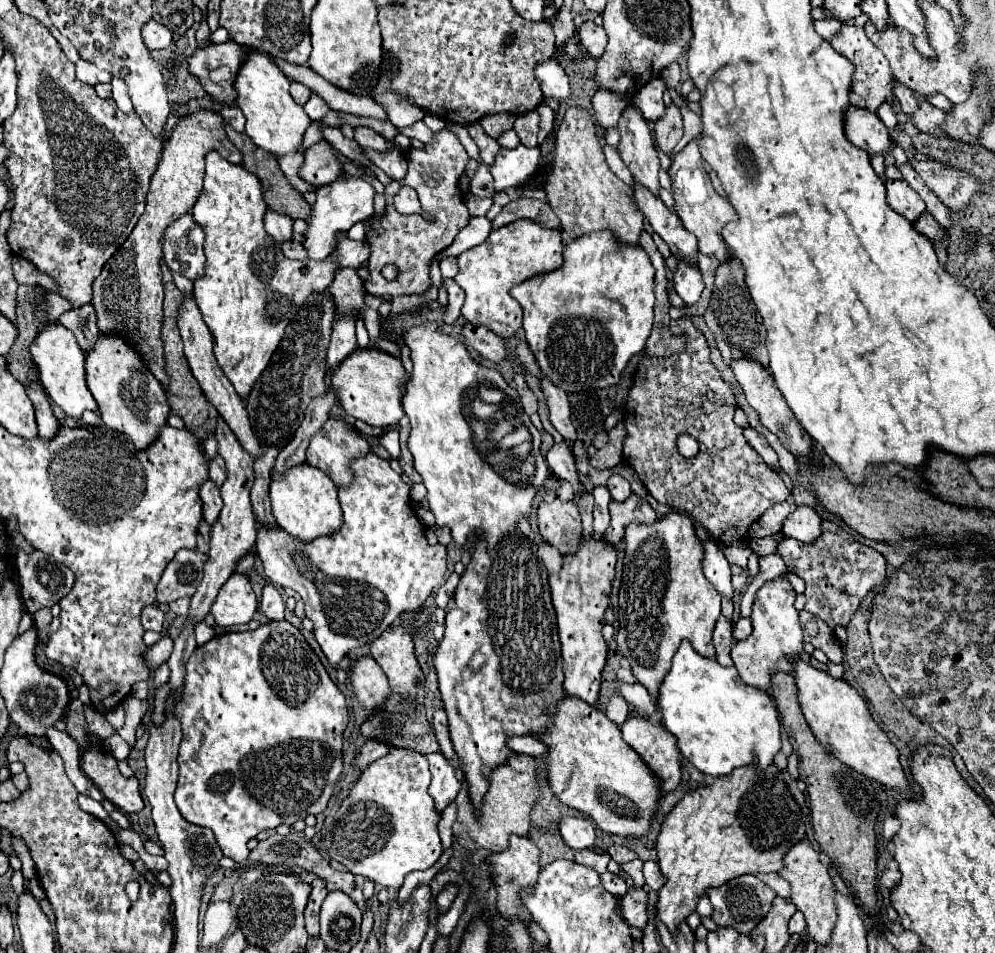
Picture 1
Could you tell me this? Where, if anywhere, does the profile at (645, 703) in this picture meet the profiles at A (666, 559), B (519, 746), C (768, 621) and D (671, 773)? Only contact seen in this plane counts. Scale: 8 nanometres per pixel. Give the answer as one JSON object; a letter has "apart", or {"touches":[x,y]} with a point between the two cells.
{"A":{"touches":[647,691]},"B":"apart","C":"apart","D":{"touches":[642,714]}}

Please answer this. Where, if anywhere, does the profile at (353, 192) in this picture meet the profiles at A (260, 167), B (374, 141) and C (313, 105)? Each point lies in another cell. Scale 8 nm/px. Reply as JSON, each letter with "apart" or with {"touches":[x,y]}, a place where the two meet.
{"A":{"touches":[310,214]},"B":"apart","C":"apart"}

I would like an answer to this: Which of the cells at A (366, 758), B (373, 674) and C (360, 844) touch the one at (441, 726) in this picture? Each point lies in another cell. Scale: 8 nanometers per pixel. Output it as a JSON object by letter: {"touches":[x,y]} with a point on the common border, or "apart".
{"A":"apart","B":"apart","C":"apart"}

